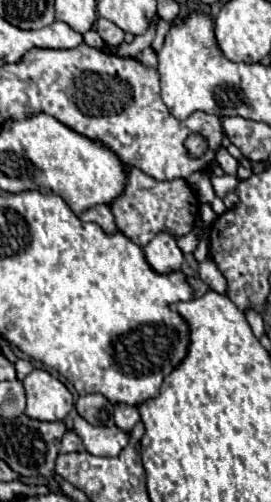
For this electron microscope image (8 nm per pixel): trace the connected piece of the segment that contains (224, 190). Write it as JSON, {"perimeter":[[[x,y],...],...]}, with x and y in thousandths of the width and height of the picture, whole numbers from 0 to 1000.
{"perimeter":[[[823,349],[823,353],[779,353],[779,365],[786,365],[786,376],[808,392],[830,392],[845,380],[867,380],[867,373],[882,369],[882,357],[875,353],[845,353],[845,349]]]}

